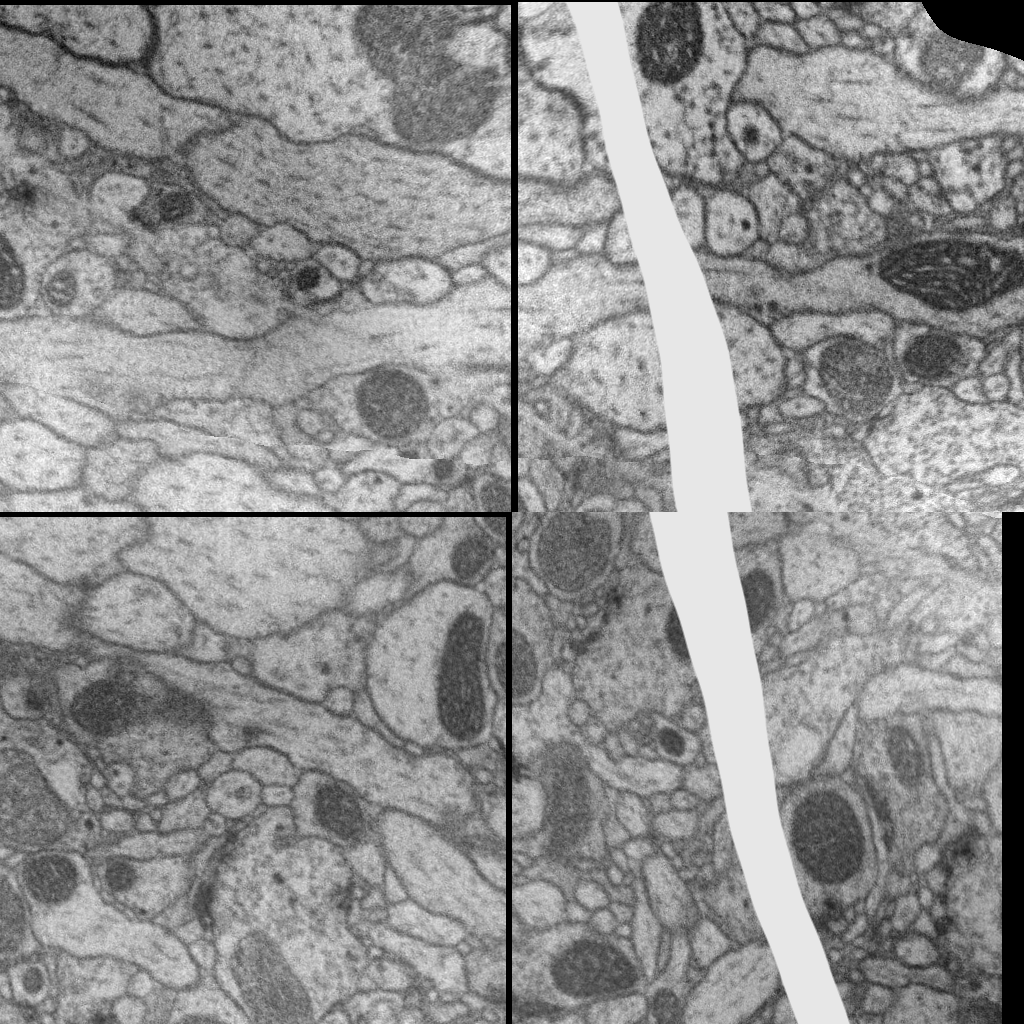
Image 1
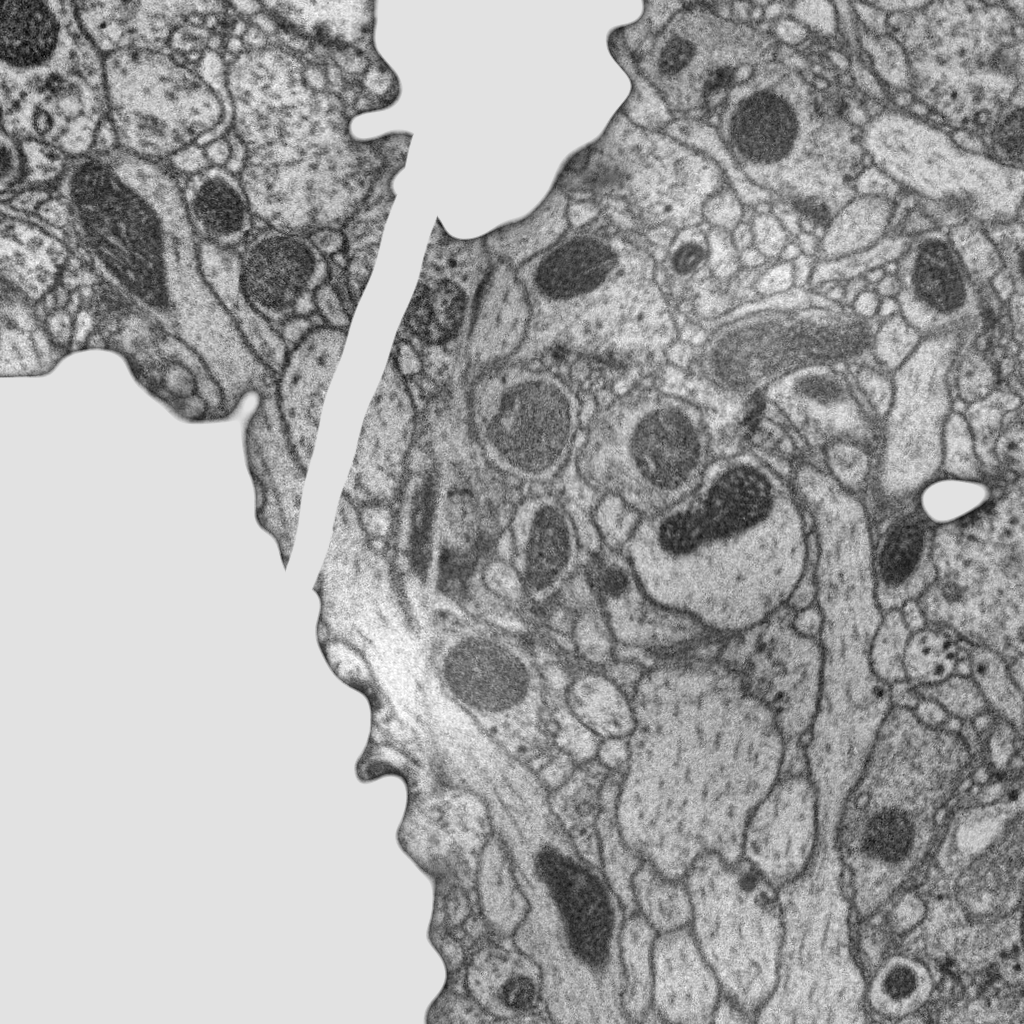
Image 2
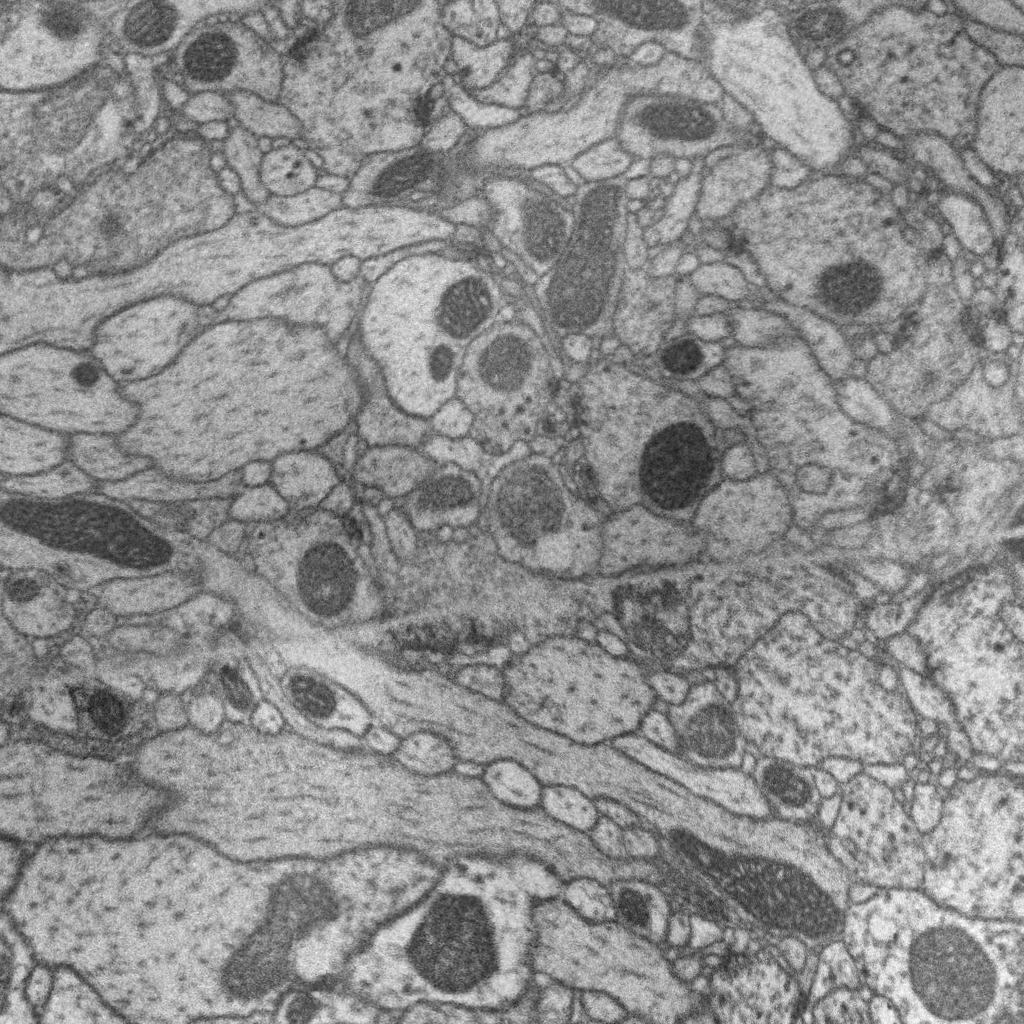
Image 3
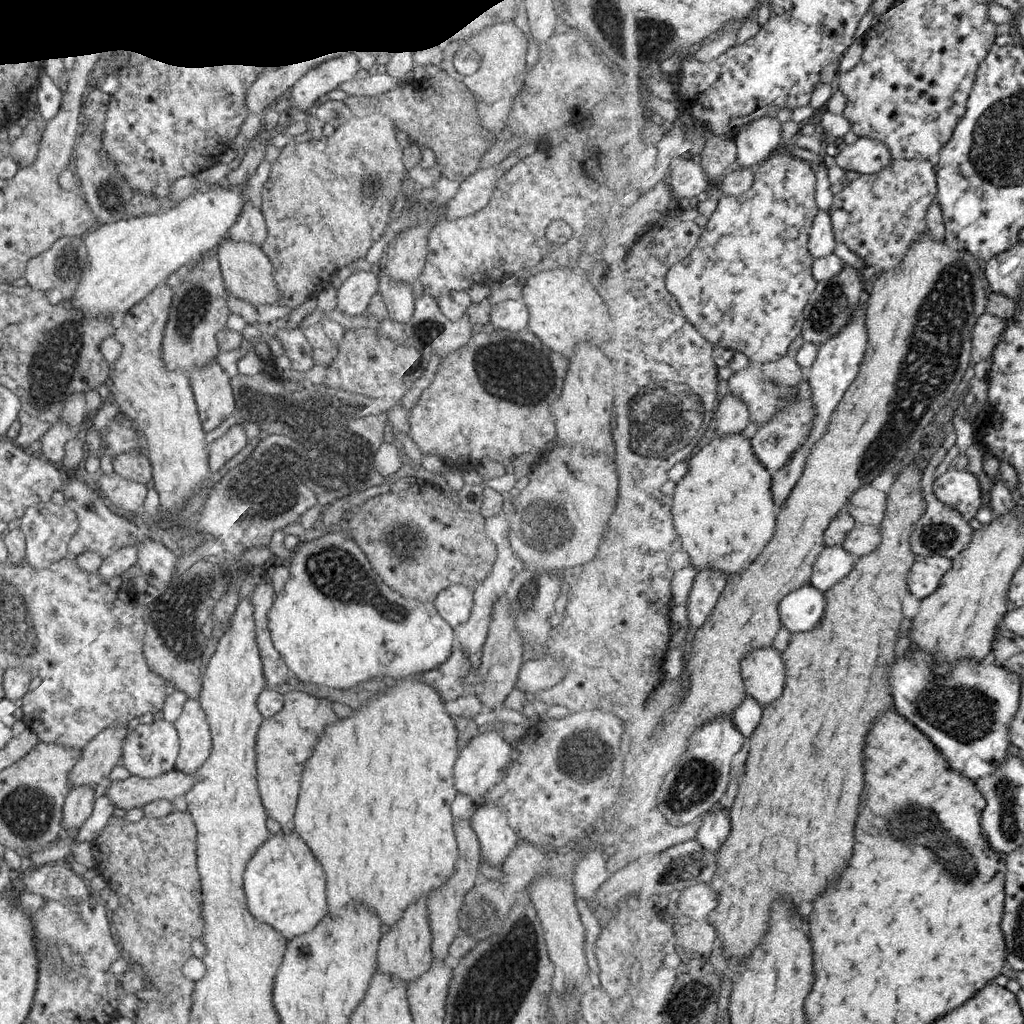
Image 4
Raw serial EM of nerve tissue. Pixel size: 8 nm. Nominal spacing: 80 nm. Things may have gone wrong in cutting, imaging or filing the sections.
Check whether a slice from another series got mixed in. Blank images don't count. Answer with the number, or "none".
none

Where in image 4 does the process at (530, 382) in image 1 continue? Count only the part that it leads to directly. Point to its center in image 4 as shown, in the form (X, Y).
(724, 511)

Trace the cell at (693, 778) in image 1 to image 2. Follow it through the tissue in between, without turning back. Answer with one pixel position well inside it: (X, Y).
(724, 210)

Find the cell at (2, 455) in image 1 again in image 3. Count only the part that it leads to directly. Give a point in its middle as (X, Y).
(14, 446)

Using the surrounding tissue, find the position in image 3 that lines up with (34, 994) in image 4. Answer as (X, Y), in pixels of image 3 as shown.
(31, 91)

